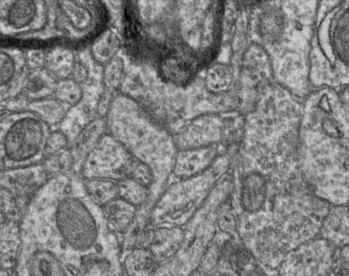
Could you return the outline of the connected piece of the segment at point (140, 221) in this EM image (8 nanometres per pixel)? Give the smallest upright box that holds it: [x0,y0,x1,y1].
[106,93,178,258]

